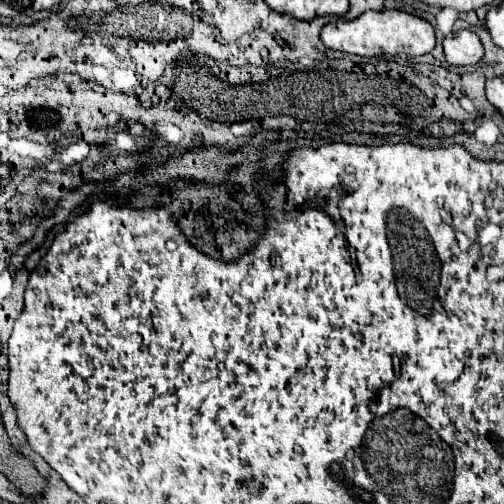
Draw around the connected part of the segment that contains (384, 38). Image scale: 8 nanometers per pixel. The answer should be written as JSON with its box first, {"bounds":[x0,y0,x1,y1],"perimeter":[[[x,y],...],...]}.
{"bounds":[320,10,436,56],"perimeter":[[[368,10],[348,22],[344,22],[344,20],[330,22],[322,28],[320,38],[322,38],[324,46],[330,50],[342,50],[342,52],[358,54],[358,56],[384,56],[384,54],[388,54],[388,56],[398,56],[398,54],[422,56],[422,54],[428,54],[436,42],[434,28],[426,20],[400,12],[400,10],[382,10],[382,12]]]}

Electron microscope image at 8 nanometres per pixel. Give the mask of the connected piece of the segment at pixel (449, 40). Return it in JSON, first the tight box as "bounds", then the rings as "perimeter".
{"bounds":[444,30,484,66],"perimeter":[[[460,30],[454,34],[448,34],[444,38],[444,56],[446,62],[452,66],[470,66],[478,64],[484,56],[482,44],[478,36],[470,30]]]}

